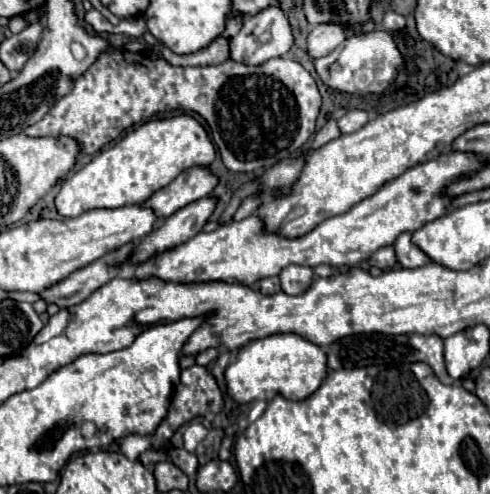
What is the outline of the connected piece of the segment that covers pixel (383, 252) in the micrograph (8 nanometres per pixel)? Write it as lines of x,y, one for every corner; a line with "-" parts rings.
385,246
385,248
379,248
375,254
371,254
371,256
369,256
369,266
375,266
375,264
377,264
377,268
381,268
381,270
393,268
393,266
397,264
393,248
391,248
391,246

